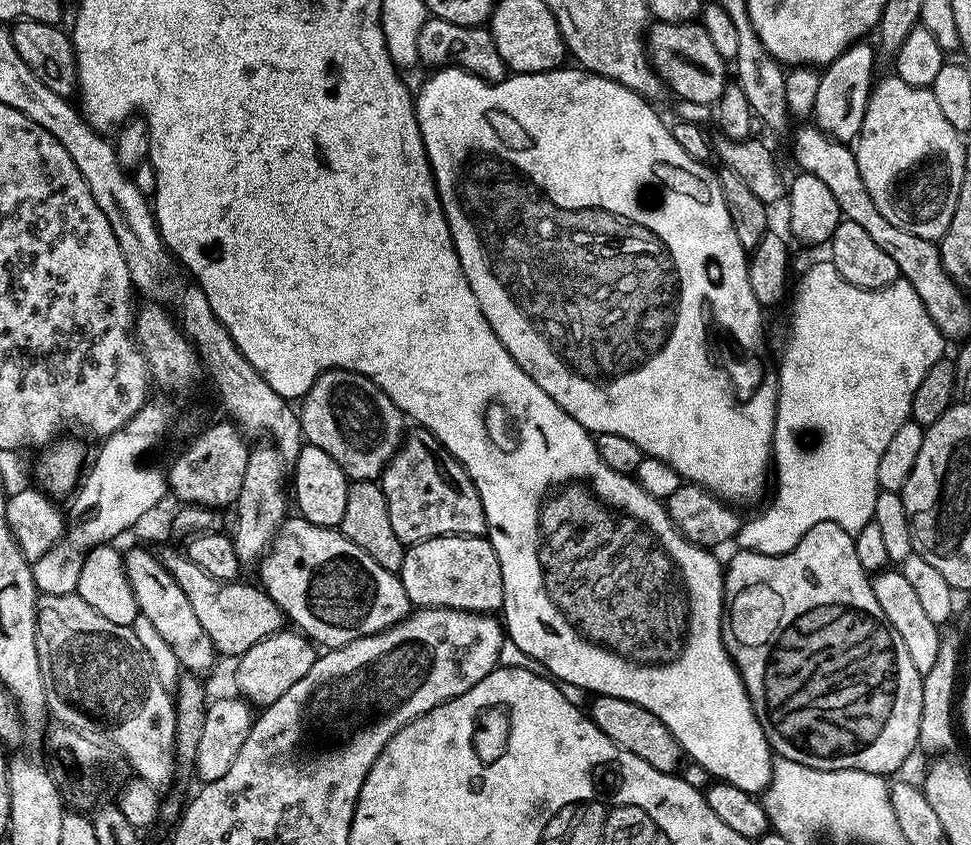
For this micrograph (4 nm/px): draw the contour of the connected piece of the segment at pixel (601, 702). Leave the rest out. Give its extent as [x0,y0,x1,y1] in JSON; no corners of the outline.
[590,695,683,774]

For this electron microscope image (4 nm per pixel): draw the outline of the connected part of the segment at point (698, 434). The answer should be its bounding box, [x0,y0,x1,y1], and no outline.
[414,66,778,505]

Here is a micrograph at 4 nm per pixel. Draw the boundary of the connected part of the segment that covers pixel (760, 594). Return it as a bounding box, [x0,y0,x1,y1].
[722,522,924,777]

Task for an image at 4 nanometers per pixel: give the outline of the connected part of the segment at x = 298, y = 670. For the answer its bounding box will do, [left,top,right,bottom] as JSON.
[235,630,318,706]

